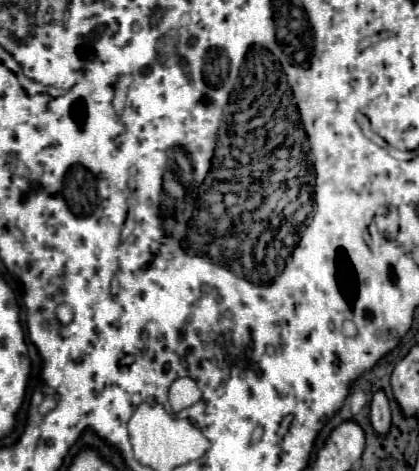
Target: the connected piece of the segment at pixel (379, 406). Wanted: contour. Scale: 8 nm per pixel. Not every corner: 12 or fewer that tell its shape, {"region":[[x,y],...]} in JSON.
{"region":[[383,391],[371,401],[371,425],[379,435],[391,427],[389,401]]}

